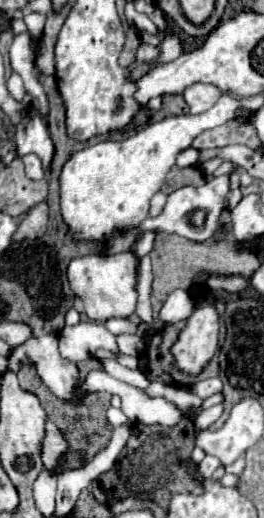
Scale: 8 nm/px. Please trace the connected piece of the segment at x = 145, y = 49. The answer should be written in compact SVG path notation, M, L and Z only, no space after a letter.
M140 44L140 48L138 48L138 56L136 56L136 64L154 60L154 58L158 56L158 52L160 52L160 50L154 48L154 46L150 46L150 44Z

